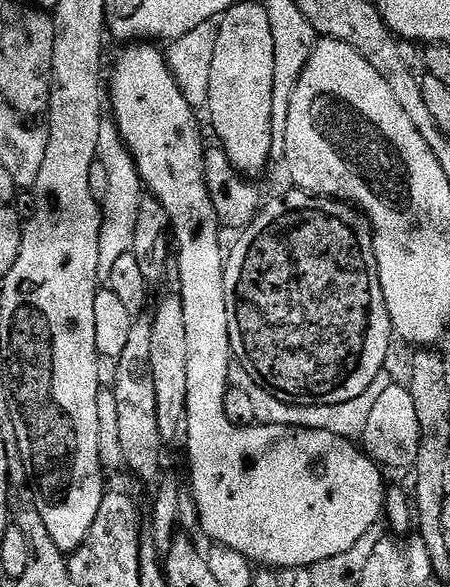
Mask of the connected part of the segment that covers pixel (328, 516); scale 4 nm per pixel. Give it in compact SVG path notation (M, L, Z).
M130 44L125 47L126 50L123 52L122 55L118 58L118 63L114 66L114 79L111 77L108 82L108 98L109 101L112 103L112 110L114 106L114 113L112 113L112 118L116 125L118 126L118 129L120 133L122 133L122 137L126 142L126 145L129 147L131 153L134 154L134 160L136 162L136 165L138 165L139 170L139 176L142 178L143 183L148 187L149 193L153 195L157 199L159 203L161 203L162 207L166 212L168 212L168 216L170 217L170 229L172 231L173 237L176 239L177 246L176 246L176 266L178 262L178 278L180 281L182 281L182 291L180 291L180 297L182 299L182 307L184 308L184 320L185 323L188 324L188 408L186 409L186 425L184 427L184 439L186 438L186 448L190 452L190 482L192 485L194 485L194 502L196 505L198 505L198 518L200 521L202 521L202 530L204 533L207 534L210 538L215 538L213 541L215 543L218 543L221 546L228 546L232 549L240 552L245 558L250 559L251 563L254 564L261 564L263 567L266 568L281 568L282 570L290 570L293 566L304 566L304 567L311 567L315 566L316 563L318 563L320 560L328 560L332 556L340 556L340 552L348 552L348 548L352 548L352 544L356 544L356 540L360 540L360 536L364 536L364 532L368 532L368 528L372 528L373 526L379 525L380 519L383 517L385 508L386 508L386 495L388 493L388 485L386 486L386 482L384 479L382 479L383 471L380 469L380 466L378 462L374 461L368 454L365 449L359 448L357 450L355 443L351 441L349 438L341 438L340 435L334 435L332 432L324 431L324 430L313 430L313 429L305 429L300 426L278 426L278 425L267 425L267 424L255 424L252 426L238 426L236 423L233 423L232 420L228 418L228 416L225 414L225 396L228 387L231 385L230 381L230 345L235 345L236 342L236 310L235 307L232 305L232 290L230 287L230 290L228 287L226 287L226 258L224 255L222 255L222 238L220 235L218 235L218 226L220 227L220 219L218 216L218 213L216 212L216 208L214 207L214 201L210 198L210 186L207 182L207 174L206 174L206 152L207 147L205 145L202 146L202 130L200 127L198 127L198 118L194 113L196 113L195 107L191 105L191 101L186 98L186 94L183 92L181 85L178 84L173 72L170 70L170 63L167 61L167 55L165 53L160 52L157 50L157 45L154 44Z

